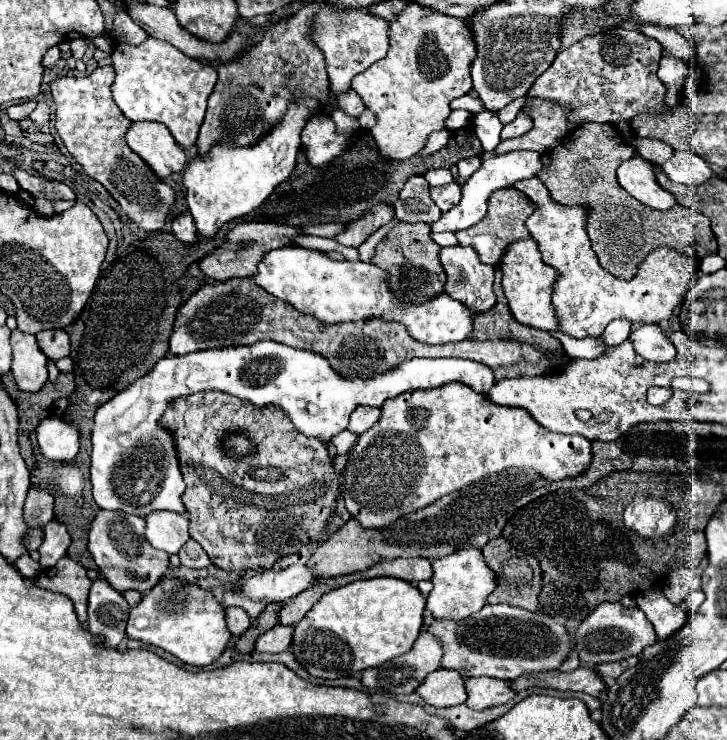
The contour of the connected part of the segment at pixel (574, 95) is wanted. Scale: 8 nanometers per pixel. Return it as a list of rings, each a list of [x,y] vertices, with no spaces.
[[[612,27],[600,31],[596,35],[584,37],[582,41],[574,43],[572,47],[560,51],[554,63],[546,69],[546,73],[532,85],[526,95],[526,103],[520,109],[518,117],[504,125],[502,139],[520,137],[524,131],[533,127],[530,119],[530,101],[532,99],[546,99],[558,101],[566,107],[566,117],[570,129],[576,129],[584,123],[616,123],[616,121],[630,121],[640,113],[662,113],[668,107],[664,105],[664,85],[656,77],[658,61],[662,57],[662,45],[640,33],[638,29],[624,29]]]

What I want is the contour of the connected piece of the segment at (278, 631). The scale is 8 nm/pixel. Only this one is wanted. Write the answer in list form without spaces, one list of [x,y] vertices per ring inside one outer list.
[[[276,625],[270,631],[266,631],[262,637],[256,639],[254,649],[258,653],[280,653],[288,649],[290,641],[292,641],[292,627]]]

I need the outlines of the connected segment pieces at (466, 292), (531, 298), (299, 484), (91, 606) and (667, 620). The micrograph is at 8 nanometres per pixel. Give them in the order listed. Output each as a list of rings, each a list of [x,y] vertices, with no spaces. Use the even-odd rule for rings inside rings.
[[[442,247],[440,249],[440,263],[446,271],[446,285],[444,291],[458,299],[460,303],[464,303],[468,309],[472,309],[472,313],[486,313],[488,309],[492,309],[496,305],[496,297],[492,291],[492,283],[494,283],[494,267],[480,263],[476,251],[472,247]]]
[[[528,237],[528,239],[520,239],[520,241],[512,243],[500,263],[502,263],[502,273],[504,273],[502,289],[506,293],[508,307],[514,315],[514,319],[520,321],[522,325],[530,325],[536,329],[560,331],[560,321],[558,321],[556,309],[552,305],[552,291],[554,291],[554,283],[558,281],[560,273],[556,273],[554,267],[546,265],[540,259],[536,241],[532,237]]]
[[[196,393],[170,405],[164,413],[164,425],[176,433],[180,449],[180,469],[186,481],[182,501],[190,515],[190,537],[202,545],[214,565],[234,573],[248,569],[262,571],[264,567],[272,567],[280,557],[296,553],[300,543],[318,541],[324,533],[326,521],[334,511],[342,475],[334,475],[328,447],[314,437],[296,433],[280,409],[252,409],[248,401],[228,397],[226,393]],[[236,431],[246,433],[256,443],[256,451],[244,457],[230,455],[224,447],[224,437]]]
[[[104,579],[92,581],[88,599],[88,631],[92,637],[100,637],[106,649],[116,649],[116,645],[126,635],[130,605],[116,593]]]
[[[648,589],[646,593],[640,593],[640,597],[636,597],[636,603],[646,613],[660,639],[672,635],[686,621],[686,613],[680,607],[672,605],[662,591]]]

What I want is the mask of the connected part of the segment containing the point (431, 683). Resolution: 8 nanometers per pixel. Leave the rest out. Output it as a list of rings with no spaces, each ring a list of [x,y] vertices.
[[[436,669],[416,689],[416,693],[432,707],[452,707],[466,701],[464,677],[448,669]]]

